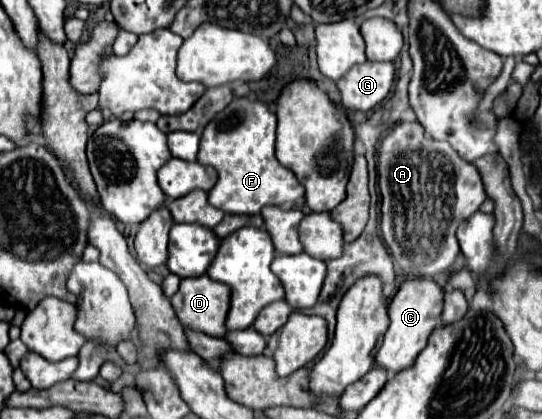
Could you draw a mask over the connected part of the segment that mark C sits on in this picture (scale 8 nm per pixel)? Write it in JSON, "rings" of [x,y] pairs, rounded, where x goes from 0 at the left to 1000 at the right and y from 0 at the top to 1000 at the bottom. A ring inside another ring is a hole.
{"rings":[[[749,671],[716,723],[720,780],[708,800],[708,819],[694,842],[694,871],[716,890],[738,890],[764,871],[771,842],[786,828],[793,795],[808,780],[815,747],[819,699],[801,671]]]}

